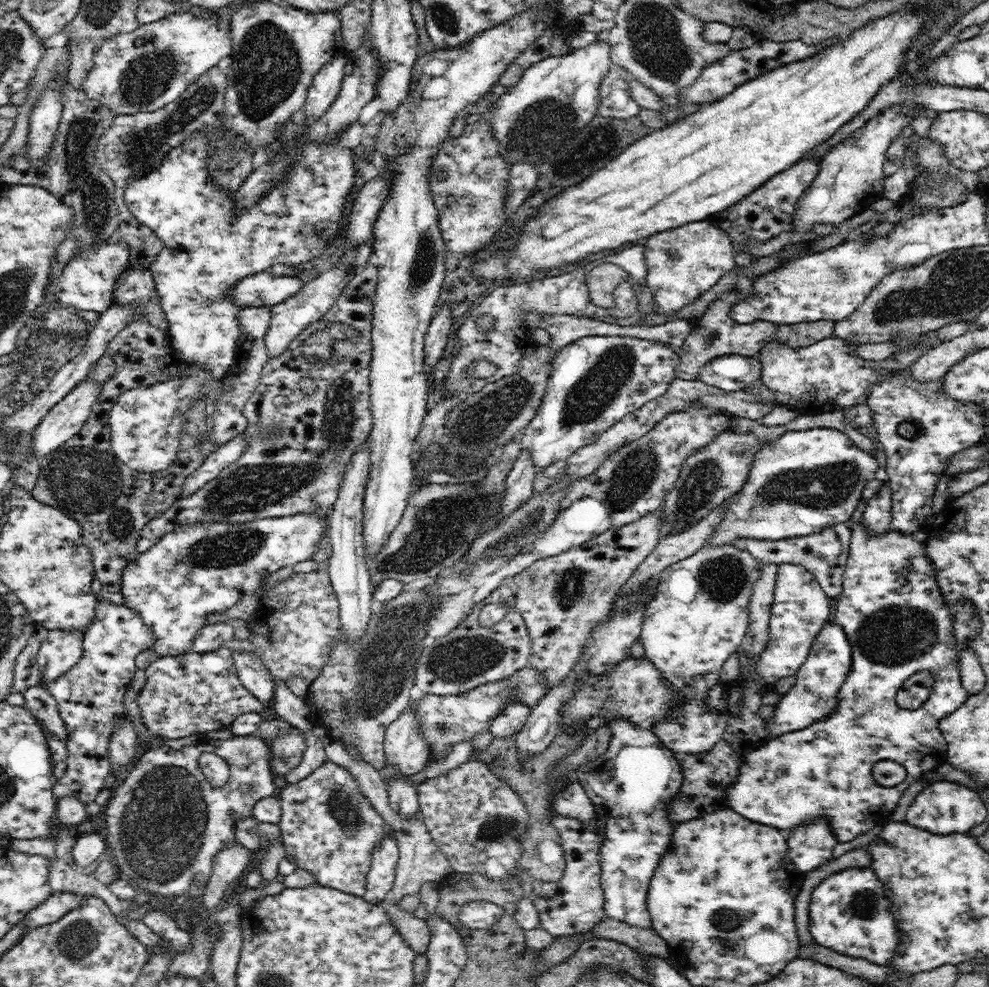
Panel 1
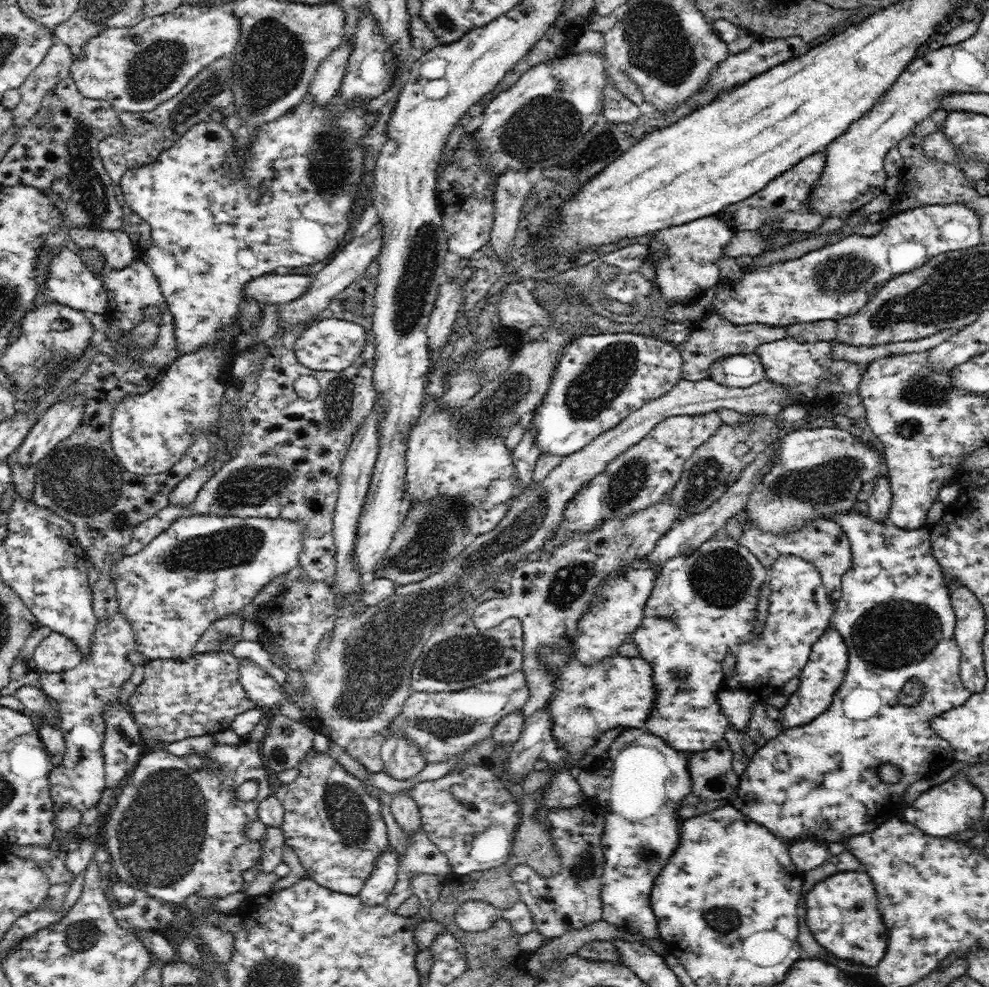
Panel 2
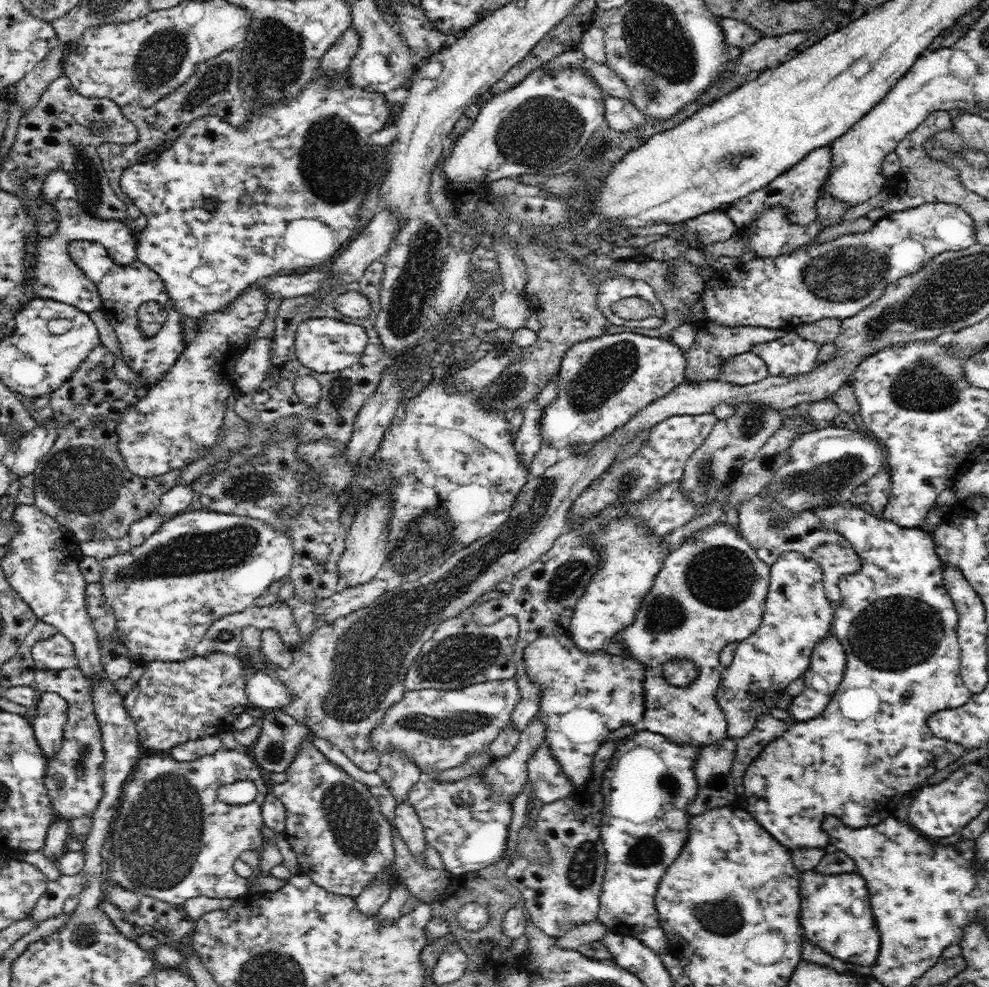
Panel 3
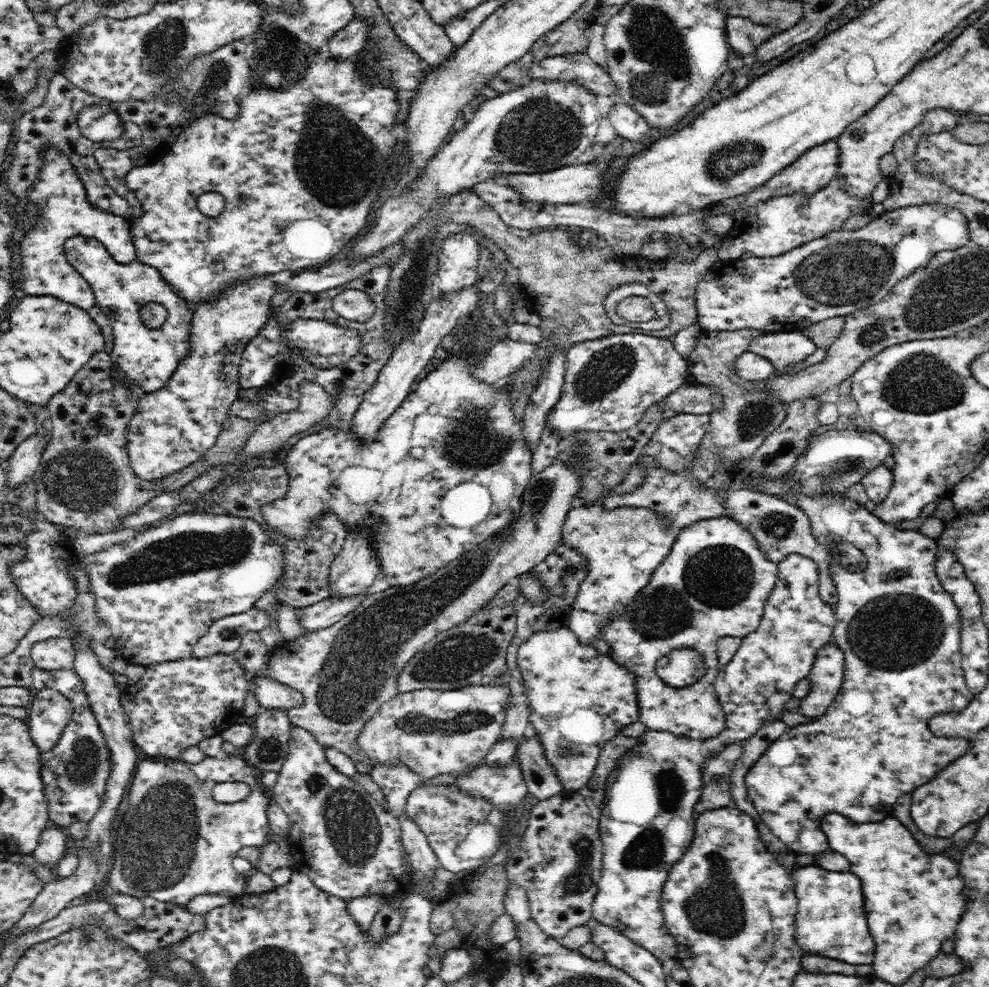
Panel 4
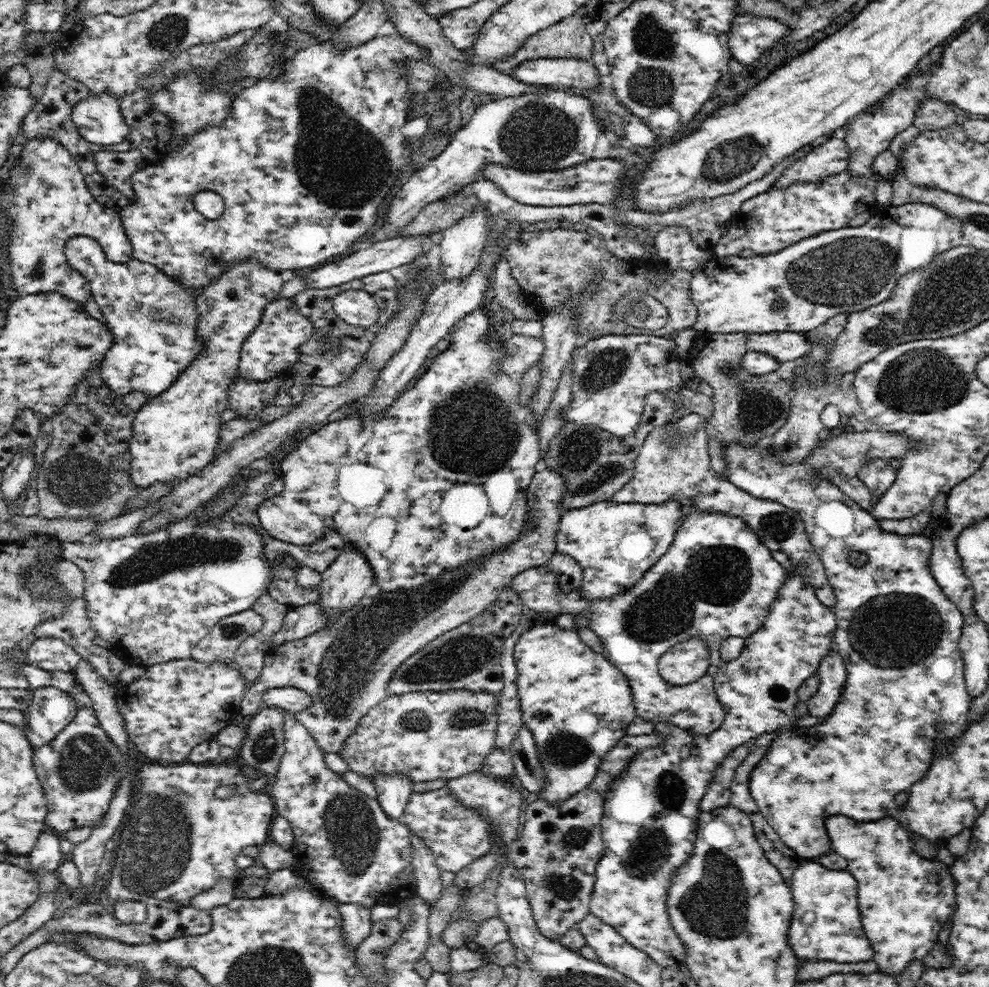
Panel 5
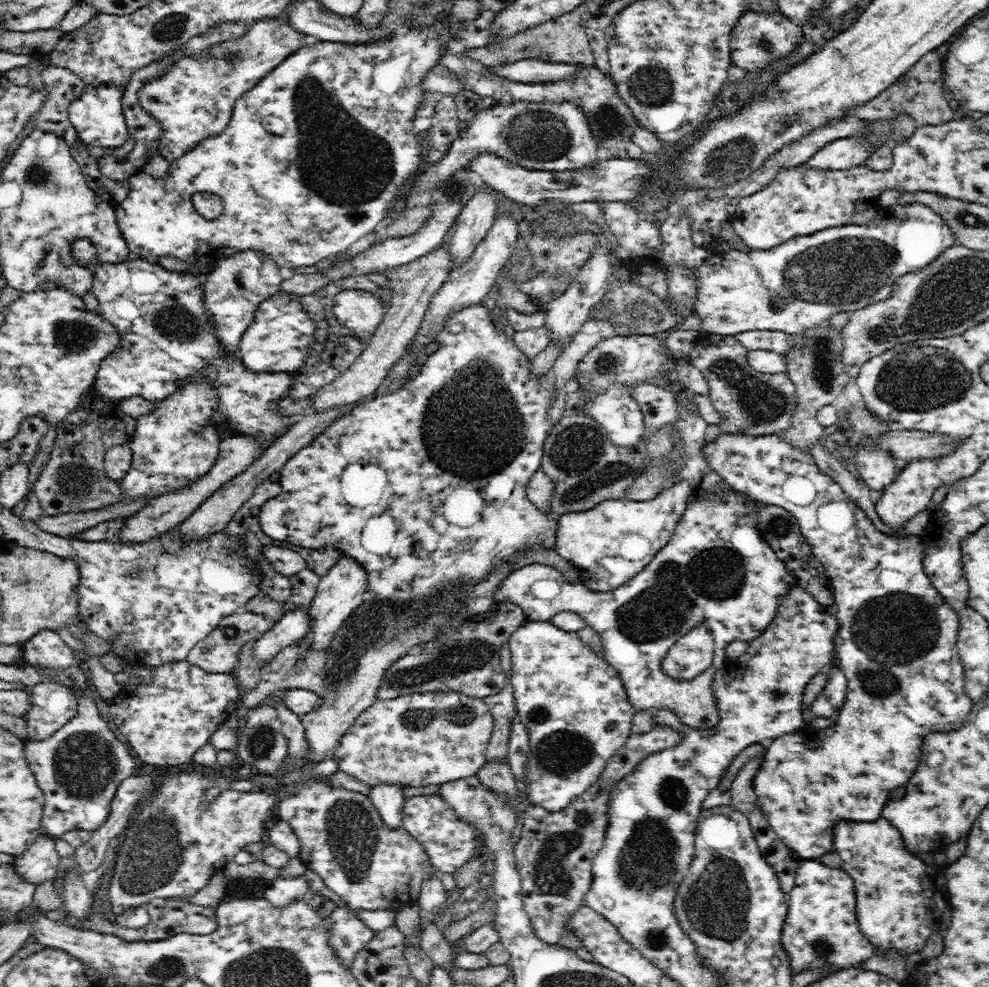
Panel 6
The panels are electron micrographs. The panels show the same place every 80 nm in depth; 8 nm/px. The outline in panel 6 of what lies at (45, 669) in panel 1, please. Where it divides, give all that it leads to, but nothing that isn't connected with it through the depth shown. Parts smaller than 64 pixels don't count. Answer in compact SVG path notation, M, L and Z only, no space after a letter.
M42 629L21 645L24 658L31 665L66 670L78 662L76 652L52 629Z

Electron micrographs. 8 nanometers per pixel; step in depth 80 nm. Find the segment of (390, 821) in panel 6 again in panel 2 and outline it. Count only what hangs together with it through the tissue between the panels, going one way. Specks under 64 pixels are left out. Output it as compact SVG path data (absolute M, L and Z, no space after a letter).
M392 733L383 740L381 758L384 772L396 780L413 778L427 766L420 748L406 735L398 733Z

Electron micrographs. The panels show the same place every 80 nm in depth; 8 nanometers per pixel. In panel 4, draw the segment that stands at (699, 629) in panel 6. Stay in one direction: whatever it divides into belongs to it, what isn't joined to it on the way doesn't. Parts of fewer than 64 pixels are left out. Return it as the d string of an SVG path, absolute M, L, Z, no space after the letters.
M674 648L658 660L655 671L670 686L684 687L702 680L706 663L704 657L693 648Z

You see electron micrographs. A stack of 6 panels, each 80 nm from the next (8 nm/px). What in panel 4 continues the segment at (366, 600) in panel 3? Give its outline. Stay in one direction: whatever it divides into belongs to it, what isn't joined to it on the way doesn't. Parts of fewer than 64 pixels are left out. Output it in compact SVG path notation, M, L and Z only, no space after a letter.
M368 591L351 597L328 597L327 599L311 604L302 609L295 609L301 628L307 632L314 632L332 626L336 621L342 620L362 600L368 596Z

